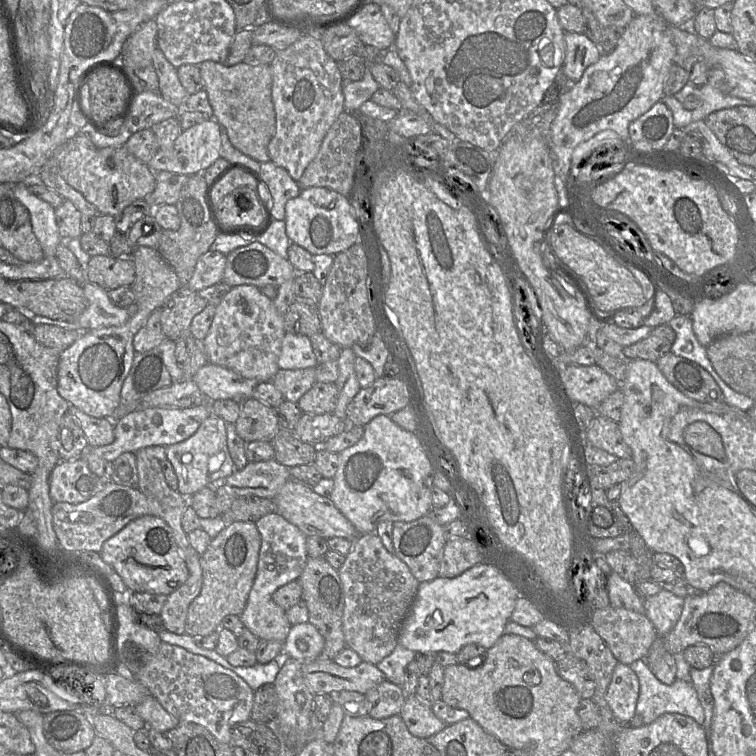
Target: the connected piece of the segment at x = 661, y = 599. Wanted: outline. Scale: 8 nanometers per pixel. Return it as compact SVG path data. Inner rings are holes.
M664 589L643 598L645 615L654 625L658 636L664 636L678 622L684 608L684 598Z

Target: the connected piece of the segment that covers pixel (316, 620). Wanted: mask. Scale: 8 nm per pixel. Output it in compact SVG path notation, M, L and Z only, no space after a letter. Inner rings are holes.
M308 557L297 581L302 587L301 599L305 601L308 609L308 622L314 625L324 638L324 647L318 658L333 660L346 647L343 634L344 593L338 571L324 557Z

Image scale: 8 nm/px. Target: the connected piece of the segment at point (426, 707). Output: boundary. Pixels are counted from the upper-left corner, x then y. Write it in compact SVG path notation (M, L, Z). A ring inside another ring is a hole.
M416 694L406 698L399 716L409 732L422 739L430 738L446 727L446 724L434 715L431 703L421 700Z

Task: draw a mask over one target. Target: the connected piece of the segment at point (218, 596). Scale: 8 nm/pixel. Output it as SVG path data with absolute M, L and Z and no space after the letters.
M228 522L226 528L211 540L207 550L200 556L203 578L202 588L199 595L188 608L185 634L193 638L210 635L213 632L219 631L222 620L226 616L240 616L242 614L256 577L260 548L261 536L256 523L252 522Z

